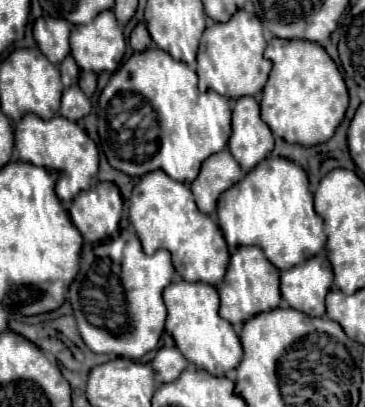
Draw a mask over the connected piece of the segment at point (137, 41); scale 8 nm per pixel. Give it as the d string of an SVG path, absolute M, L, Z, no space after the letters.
M144 22L136 24L136 28L132 30L132 34L130 34L130 46L132 46L136 52L138 52L138 50L146 50L146 48L152 46L152 38L150 38Z

